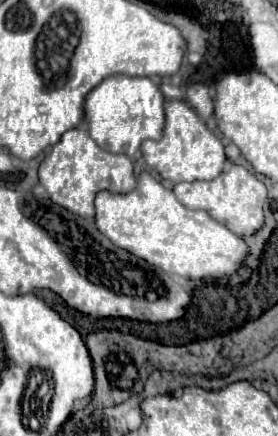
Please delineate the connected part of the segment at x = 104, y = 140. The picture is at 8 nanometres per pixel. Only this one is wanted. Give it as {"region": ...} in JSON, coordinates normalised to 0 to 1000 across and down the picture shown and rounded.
{"region":[[[396,172],[302,227],[302,287],[324,314],[396,351],[482,360],[504,328],[576,319],[590,296],[590,218],[547,177]]]}

